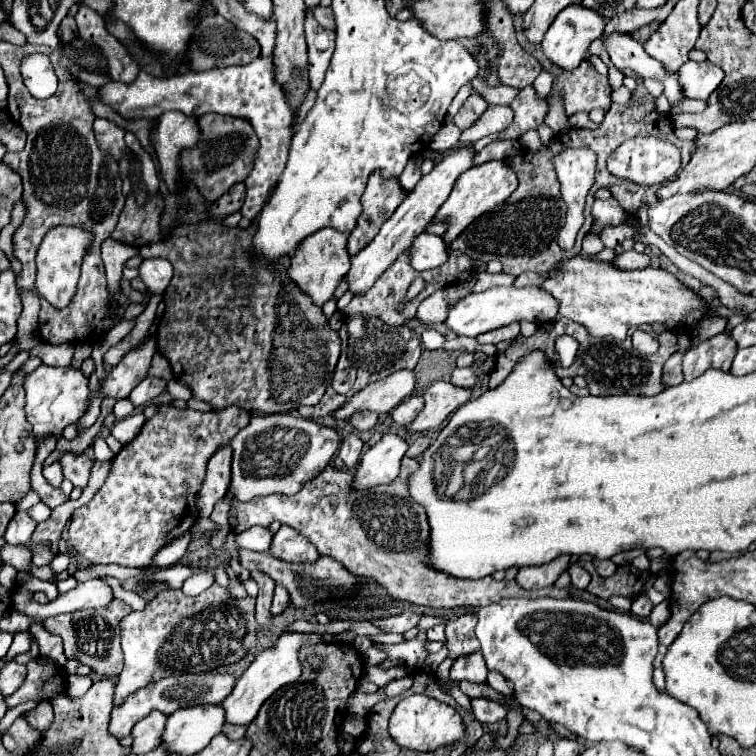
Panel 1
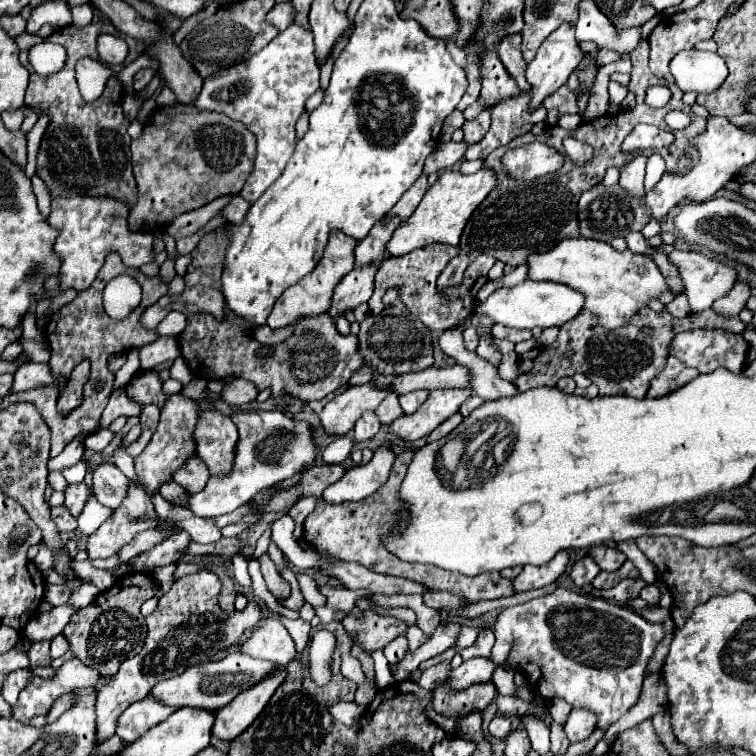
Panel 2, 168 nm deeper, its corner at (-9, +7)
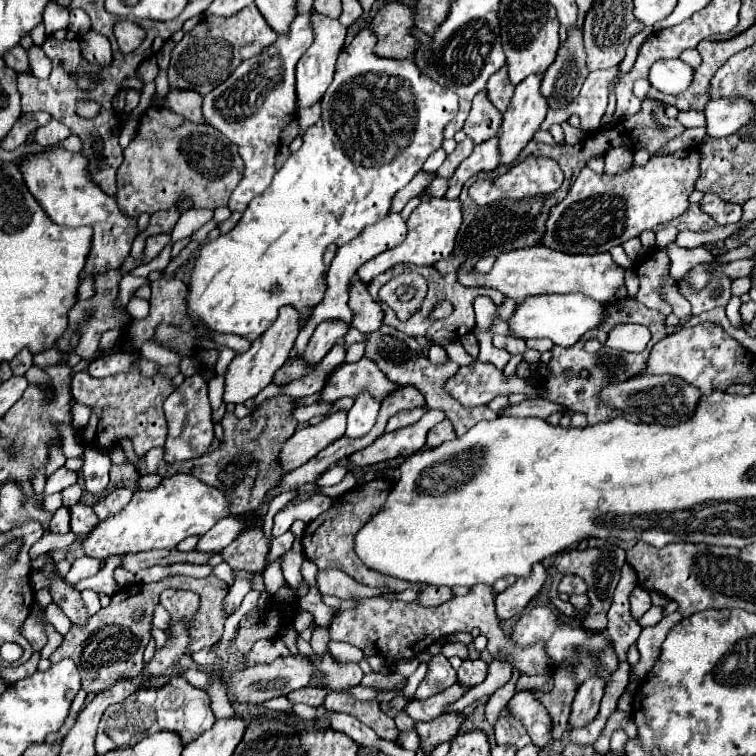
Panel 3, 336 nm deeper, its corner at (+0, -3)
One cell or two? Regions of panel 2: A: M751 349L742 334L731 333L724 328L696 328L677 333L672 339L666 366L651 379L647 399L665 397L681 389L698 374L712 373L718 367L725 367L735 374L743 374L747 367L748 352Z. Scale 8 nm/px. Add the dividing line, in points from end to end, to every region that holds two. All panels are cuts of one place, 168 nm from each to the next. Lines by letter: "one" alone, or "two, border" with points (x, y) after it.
A: two, border (669, 356), (672, 355), (679, 358), (688, 366), (695, 368), (699, 373)

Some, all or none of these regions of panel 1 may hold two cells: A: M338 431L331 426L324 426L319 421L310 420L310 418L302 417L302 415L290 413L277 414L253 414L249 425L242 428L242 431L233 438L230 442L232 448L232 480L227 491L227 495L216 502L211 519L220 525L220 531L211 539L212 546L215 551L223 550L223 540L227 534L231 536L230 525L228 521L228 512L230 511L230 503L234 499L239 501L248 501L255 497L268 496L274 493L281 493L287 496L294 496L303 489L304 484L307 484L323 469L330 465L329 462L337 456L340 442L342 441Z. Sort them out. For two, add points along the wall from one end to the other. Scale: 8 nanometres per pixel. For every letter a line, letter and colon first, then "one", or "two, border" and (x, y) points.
A: one

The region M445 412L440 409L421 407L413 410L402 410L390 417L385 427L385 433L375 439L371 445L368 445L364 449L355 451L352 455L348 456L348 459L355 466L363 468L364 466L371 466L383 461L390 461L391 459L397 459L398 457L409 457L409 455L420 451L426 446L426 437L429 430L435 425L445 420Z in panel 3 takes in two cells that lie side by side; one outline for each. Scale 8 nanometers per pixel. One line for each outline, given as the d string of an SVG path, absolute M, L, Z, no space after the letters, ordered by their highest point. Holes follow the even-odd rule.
M427 406L421 407L413 410L402 410L390 417L387 422L387 427L385 427L386 433L391 433L392 431L398 431L398 429L403 429L408 427L412 423L419 421L423 414L427 412Z
M427 408L427 412L419 421L398 429L398 431L383 433L371 445L355 451L348 456L348 459L355 466L363 468L398 457L409 457L426 446L429 430L445 419L445 412L440 409Z

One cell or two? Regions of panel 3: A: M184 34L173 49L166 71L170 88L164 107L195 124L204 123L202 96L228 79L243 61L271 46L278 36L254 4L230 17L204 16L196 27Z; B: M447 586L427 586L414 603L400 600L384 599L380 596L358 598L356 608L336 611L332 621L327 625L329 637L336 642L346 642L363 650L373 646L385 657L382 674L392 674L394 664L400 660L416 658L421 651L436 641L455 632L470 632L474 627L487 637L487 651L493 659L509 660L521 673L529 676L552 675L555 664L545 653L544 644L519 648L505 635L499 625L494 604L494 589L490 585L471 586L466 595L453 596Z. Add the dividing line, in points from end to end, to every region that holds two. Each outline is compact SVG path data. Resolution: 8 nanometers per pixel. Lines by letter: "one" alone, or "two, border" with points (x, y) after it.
A: two, border (170, 88), (191, 88), (202, 95)
B: two, border (454, 596), (434, 606), (423, 606), (415, 602)

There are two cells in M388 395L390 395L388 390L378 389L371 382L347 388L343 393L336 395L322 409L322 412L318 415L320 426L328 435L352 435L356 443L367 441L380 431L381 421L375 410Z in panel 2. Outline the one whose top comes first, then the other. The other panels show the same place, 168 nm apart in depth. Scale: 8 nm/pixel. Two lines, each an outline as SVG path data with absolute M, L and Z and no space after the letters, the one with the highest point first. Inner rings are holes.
M371 382L347 388L343 393L336 395L336 397L322 409L322 412L318 415L318 417L320 417L320 426L328 435L352 435L356 421L362 417L364 412L376 410L388 395L390 395L388 390L378 389L378 387L374 387L374 384L371 384Z
M375 410L365 411L362 417L356 421L352 437L355 442L362 442L371 439L380 431L381 421Z

